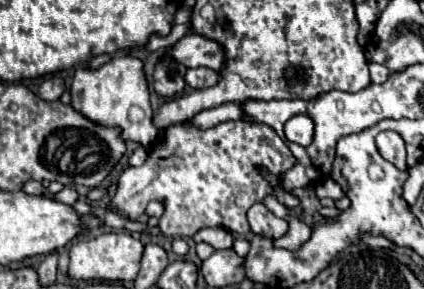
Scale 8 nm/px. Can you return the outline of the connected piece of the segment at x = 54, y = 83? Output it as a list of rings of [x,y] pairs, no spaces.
[[[53,76],[53,78],[47,78],[39,86],[39,96],[43,100],[59,100],[59,96],[63,94],[63,90],[65,90],[65,82],[59,76]]]

